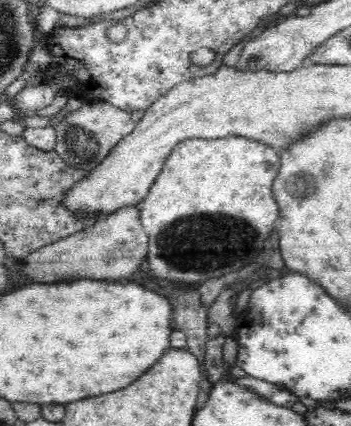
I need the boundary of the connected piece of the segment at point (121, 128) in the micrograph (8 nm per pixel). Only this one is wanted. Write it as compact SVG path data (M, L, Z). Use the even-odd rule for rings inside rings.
M84 101L79 109L69 113L64 122L55 128L55 151L73 168L91 171L109 156L120 140L131 135L135 128L130 112L105 101Z

